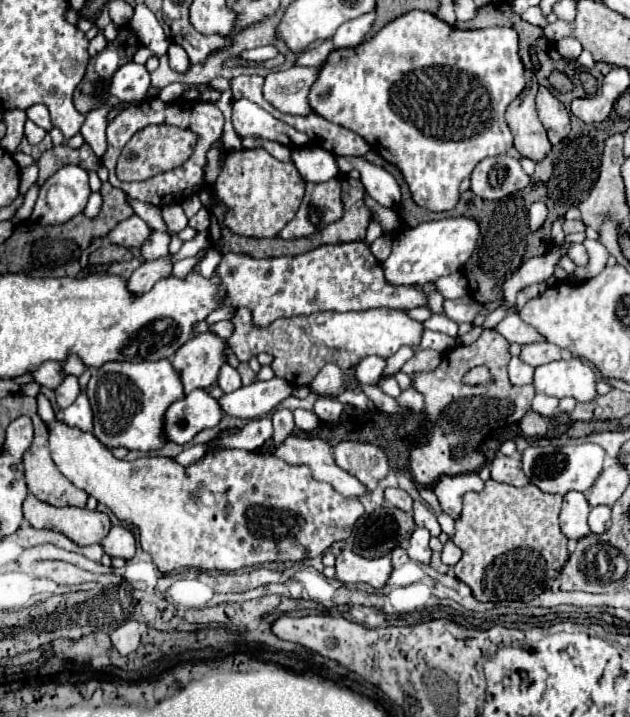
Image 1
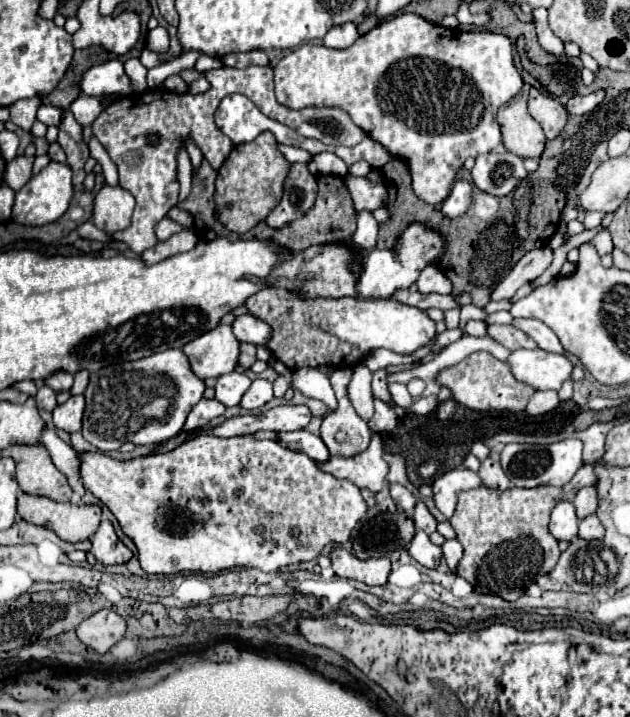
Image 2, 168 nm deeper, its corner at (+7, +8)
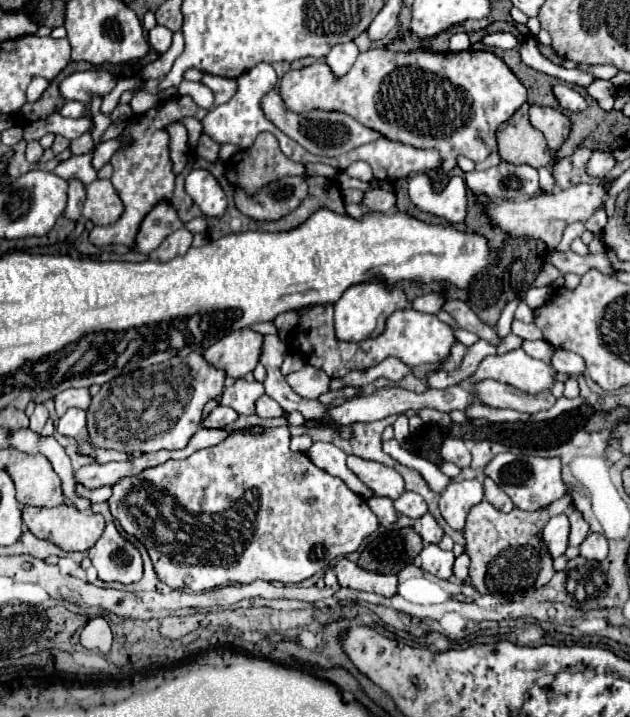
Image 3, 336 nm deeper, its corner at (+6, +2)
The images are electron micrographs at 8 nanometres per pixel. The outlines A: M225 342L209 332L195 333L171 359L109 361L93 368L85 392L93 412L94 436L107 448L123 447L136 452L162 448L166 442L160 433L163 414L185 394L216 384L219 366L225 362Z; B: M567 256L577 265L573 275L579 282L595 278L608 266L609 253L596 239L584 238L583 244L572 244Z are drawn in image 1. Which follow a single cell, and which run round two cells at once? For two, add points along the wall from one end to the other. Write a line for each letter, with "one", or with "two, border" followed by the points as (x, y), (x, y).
A: two, border (170, 359), (169, 363), (178, 373), (178, 379), (185, 393)
B: two, border (583, 243), (588, 253), (588, 261), (584, 266), (577, 266)

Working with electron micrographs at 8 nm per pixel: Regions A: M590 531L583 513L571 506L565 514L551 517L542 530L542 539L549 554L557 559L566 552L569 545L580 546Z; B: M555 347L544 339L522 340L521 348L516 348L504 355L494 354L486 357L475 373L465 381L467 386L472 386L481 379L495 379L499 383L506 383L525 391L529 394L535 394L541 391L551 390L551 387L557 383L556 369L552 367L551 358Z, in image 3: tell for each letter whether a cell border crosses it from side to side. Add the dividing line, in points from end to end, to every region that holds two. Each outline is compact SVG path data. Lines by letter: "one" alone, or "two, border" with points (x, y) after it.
A: two, border (565, 513), (570, 525), (568, 528), (569, 544)
B: two, border (521, 347), (534, 358), (550, 363)

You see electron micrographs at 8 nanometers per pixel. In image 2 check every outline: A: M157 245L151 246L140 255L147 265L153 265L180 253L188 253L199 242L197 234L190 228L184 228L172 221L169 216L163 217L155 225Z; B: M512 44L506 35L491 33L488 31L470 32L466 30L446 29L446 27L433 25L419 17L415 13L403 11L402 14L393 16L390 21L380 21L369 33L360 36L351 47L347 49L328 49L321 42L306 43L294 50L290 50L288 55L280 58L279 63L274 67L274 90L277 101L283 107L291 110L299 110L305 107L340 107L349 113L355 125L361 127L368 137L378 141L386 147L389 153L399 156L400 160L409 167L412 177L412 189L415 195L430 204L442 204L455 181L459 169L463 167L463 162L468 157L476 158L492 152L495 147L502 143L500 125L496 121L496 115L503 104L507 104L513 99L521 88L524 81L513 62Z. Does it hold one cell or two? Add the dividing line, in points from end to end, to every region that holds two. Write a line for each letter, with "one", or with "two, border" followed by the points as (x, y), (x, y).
A: two, border (183, 228), (165, 240), (158, 242)
B: one

